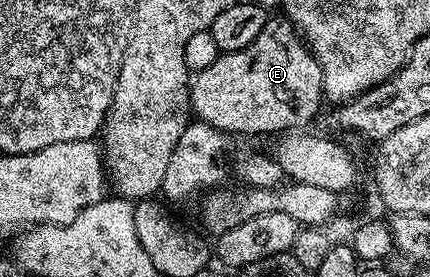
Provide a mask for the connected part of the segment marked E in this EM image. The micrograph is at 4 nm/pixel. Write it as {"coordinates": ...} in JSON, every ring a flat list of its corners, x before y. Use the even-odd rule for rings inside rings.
{"coordinates":[[270,17,267,18,260,37,256,37,252,45,219,54,218,59,208,65,208,69,193,72,188,84,188,107,193,114,194,111,198,114,195,116,201,122,231,136,274,135,277,131,294,133,305,128,302,127,305,123,312,122,317,117,318,110,324,107,320,65,289,19]]}

